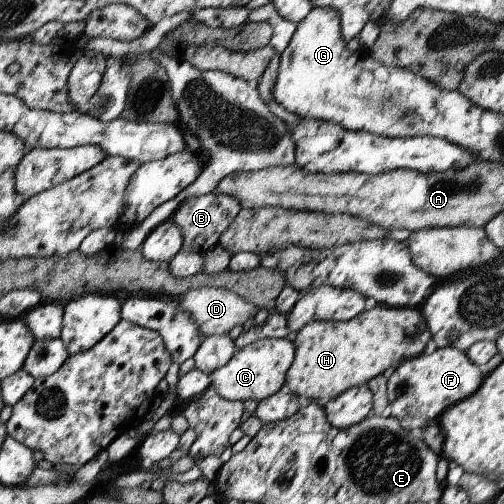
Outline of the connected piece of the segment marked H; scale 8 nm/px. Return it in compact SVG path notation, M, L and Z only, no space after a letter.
M377 304L344 322L314 320L293 340L296 358L286 372L285 383L294 394L312 398L314 402L336 398L350 388L366 386L389 367L420 356L431 339L432 332L419 308Z

